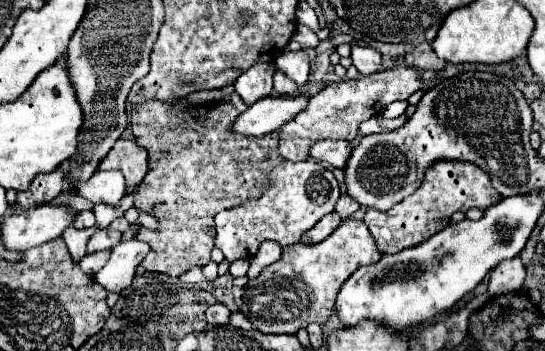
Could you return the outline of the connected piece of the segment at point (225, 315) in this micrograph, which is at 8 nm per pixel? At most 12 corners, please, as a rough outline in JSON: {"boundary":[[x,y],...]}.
{"boundary":[[224,304],[206,310],[208,326],[228,324],[230,310]]}

